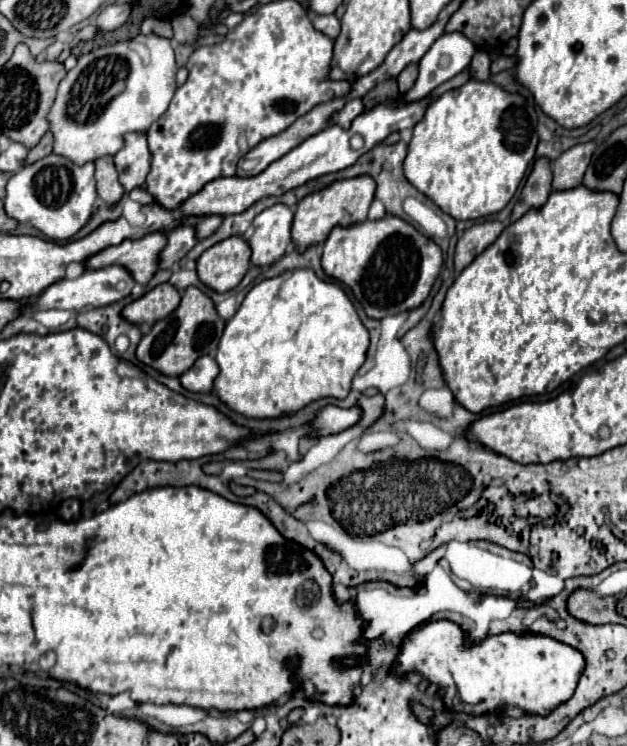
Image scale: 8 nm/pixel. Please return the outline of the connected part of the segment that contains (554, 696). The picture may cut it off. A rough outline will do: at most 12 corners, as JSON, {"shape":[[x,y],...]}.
{"shape":[[452,621],[408,633],[400,671],[472,715],[548,715],[584,657],[502,633],[468,645]]}

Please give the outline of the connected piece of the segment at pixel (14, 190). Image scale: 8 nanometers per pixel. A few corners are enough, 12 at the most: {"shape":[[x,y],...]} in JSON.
{"shape":[[62,155],[24,165],[6,213],[52,239],[94,213],[94,163]]}

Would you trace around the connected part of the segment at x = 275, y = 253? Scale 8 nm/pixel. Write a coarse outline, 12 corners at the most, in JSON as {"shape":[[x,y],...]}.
{"shape":[[276,203],[256,215],[252,265],[278,261],[292,245],[292,209]]}

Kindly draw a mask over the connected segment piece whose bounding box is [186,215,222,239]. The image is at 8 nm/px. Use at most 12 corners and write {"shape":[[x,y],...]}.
{"shape":[[210,215],[204,219],[188,219],[194,225],[198,239],[212,235],[222,223],[222,217]]}

